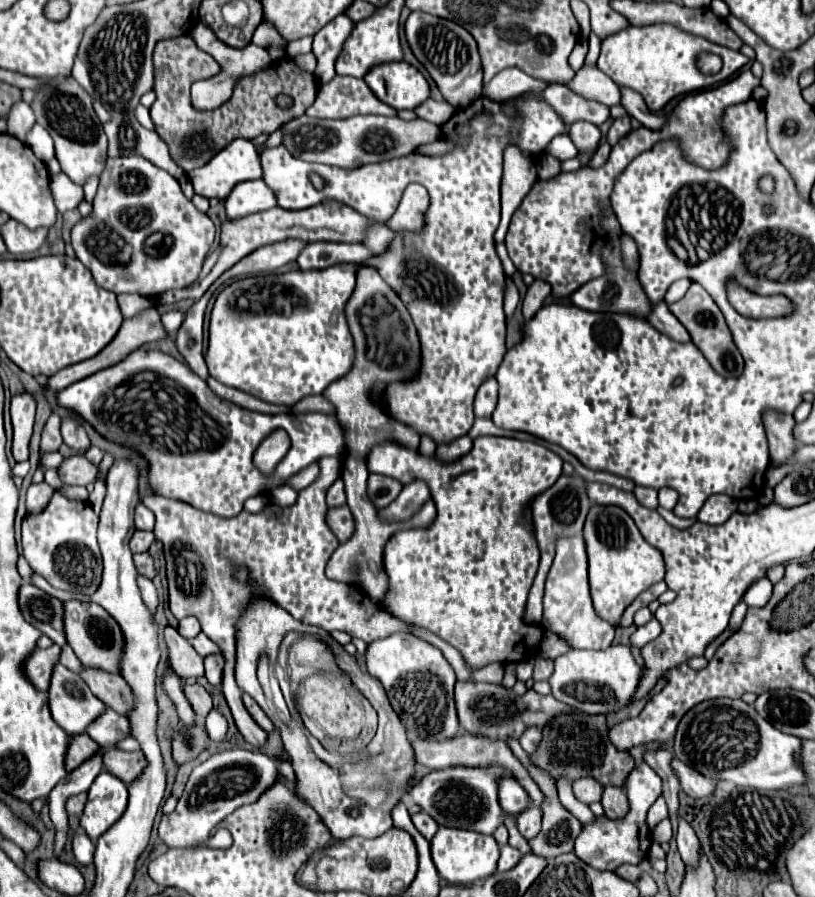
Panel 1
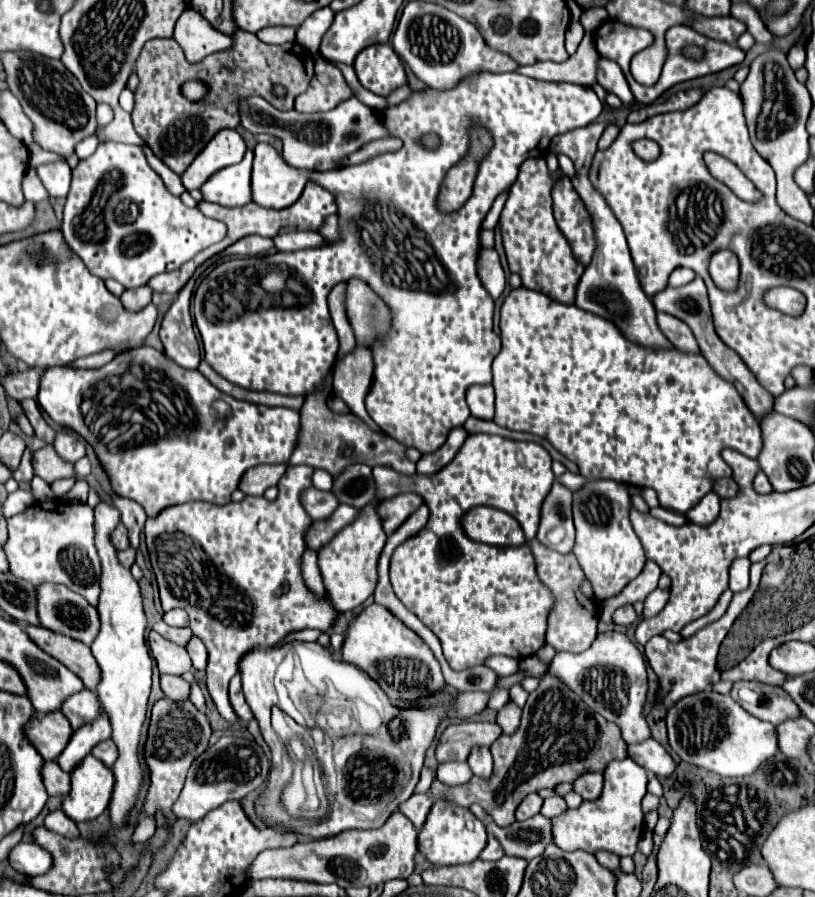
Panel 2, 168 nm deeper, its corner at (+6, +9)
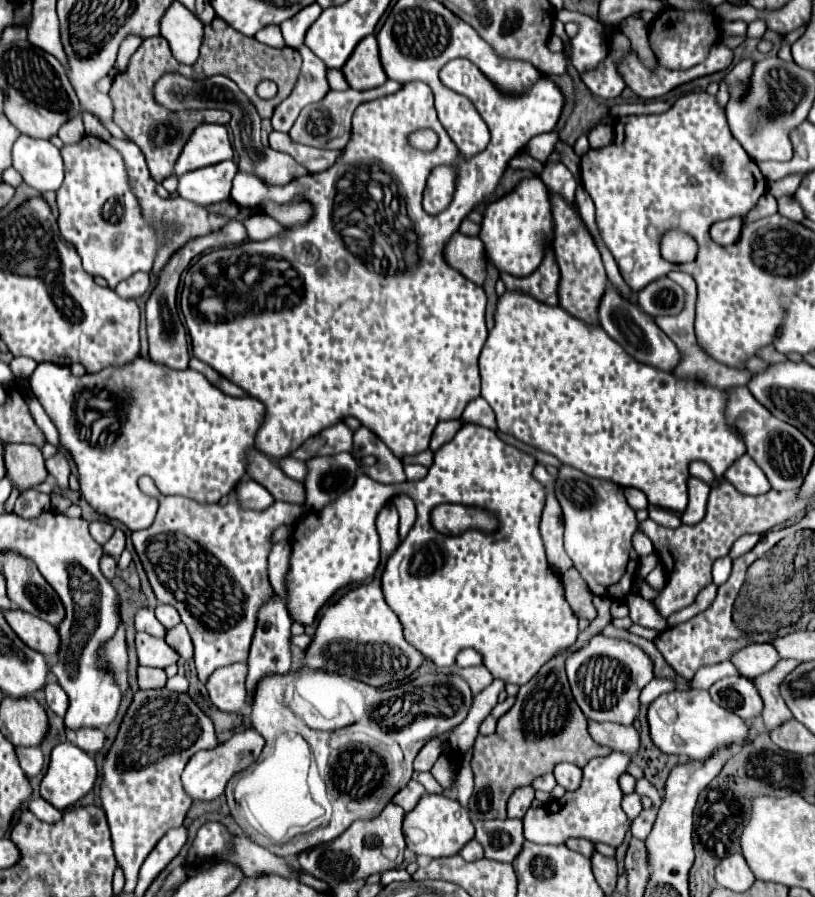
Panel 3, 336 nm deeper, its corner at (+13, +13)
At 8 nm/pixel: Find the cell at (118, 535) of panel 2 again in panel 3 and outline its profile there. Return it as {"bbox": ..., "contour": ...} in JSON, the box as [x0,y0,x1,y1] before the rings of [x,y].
{"bbox":[89,520,115,544],"contour":[[[105,520],[91,522],[91,524],[89,524],[89,534],[91,534],[93,540],[99,542],[99,544],[105,544],[105,540],[109,540],[109,538],[113,536],[113,530],[115,530],[115,528],[113,528],[109,522],[105,522]]]}

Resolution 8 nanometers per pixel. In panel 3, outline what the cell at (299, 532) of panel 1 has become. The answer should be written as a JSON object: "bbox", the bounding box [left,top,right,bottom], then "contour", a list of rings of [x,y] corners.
{"bbox":[131,496,305,682],"contour":[[[163,496],[161,498],[161,504],[159,504],[159,512],[157,512],[157,518],[153,522],[153,526],[149,530],[141,530],[141,532],[133,532],[131,534],[131,542],[135,546],[135,552],[147,572],[147,578],[151,582],[151,588],[157,596],[157,600],[161,604],[171,604],[179,616],[181,616],[181,622],[187,626],[189,630],[189,636],[193,640],[193,646],[195,646],[195,666],[197,666],[197,674],[199,674],[199,680],[205,682],[207,676],[211,676],[213,670],[217,670],[219,666],[227,666],[227,664],[235,664],[235,662],[245,662],[247,656],[249,656],[249,644],[251,644],[251,638],[253,638],[253,624],[255,624],[255,616],[257,616],[257,608],[261,608],[261,600],[265,600],[265,596],[269,596],[269,592],[273,592],[269,580],[267,580],[267,556],[269,556],[269,550],[271,550],[271,534],[277,526],[281,524],[293,524],[297,522],[301,516],[303,516],[305,508],[299,506],[299,504],[287,504],[287,502],[275,502],[273,506],[269,506],[267,510],[263,512],[253,512],[253,510],[243,510],[237,502],[229,502],[225,506],[219,506],[219,504],[197,504],[189,498],[183,498],[183,496]]]}

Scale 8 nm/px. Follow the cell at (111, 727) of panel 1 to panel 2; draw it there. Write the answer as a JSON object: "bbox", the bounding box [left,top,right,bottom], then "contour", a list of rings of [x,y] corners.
{"bbox":[62,690,102,730],"contour":[[[88,690],[70,696],[62,704],[62,714],[70,720],[74,730],[78,730],[84,724],[96,720],[100,716],[100,712],[102,712],[102,706],[100,706],[96,692],[88,692]]]}

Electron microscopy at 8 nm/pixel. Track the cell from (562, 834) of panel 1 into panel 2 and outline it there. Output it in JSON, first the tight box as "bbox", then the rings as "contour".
{"bbox":[486,814,552,860],"contour":[[[536,814],[524,822],[514,822],[508,828],[494,826],[494,822],[488,820],[486,828],[500,840],[508,856],[532,860],[540,856],[548,844],[552,844],[552,820],[542,814]]]}

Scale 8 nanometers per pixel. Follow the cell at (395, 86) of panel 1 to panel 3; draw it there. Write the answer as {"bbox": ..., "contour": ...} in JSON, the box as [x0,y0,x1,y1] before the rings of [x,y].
{"bbox":[341,36,387,90],"contour":[[[367,36],[365,40],[361,40],[361,44],[357,44],[353,56],[349,56],[341,72],[353,90],[369,90],[381,86],[387,80],[379,60],[375,36]]]}

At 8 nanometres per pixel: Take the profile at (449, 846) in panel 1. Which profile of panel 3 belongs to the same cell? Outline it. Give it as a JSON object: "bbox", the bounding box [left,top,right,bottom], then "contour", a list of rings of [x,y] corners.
{"bbox":[403,794,475,858],"contour":[[[425,794],[421,796],[419,804],[405,814],[403,834],[407,848],[411,848],[417,856],[423,854],[429,858],[445,858],[457,854],[467,844],[467,840],[473,838],[475,828],[467,810],[457,800],[451,800],[443,794]]]}

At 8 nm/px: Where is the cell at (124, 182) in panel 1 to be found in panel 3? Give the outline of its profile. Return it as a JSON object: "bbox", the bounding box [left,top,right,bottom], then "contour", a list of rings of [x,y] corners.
{"bbox":[57,136,161,288],"contour":[[[83,136],[77,144],[63,146],[61,158],[65,164],[65,180],[57,190],[57,206],[59,206],[57,222],[59,222],[61,236],[77,248],[85,272],[93,276],[103,276],[109,288],[115,288],[121,280],[129,278],[133,272],[151,272],[155,252],[161,246],[161,238],[159,232],[153,230],[141,216],[137,198],[133,196],[127,184],[127,172],[121,154],[95,136]]]}

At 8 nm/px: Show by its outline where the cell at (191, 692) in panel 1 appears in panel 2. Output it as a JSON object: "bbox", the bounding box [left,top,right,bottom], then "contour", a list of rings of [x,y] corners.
{"bbox":[160,674,192,700],"contour":[[[162,674],[160,676],[160,684],[162,684],[162,690],[164,694],[170,698],[170,700],[188,700],[190,698],[190,688],[192,684],[182,680],[180,676],[170,676],[170,674]]]}

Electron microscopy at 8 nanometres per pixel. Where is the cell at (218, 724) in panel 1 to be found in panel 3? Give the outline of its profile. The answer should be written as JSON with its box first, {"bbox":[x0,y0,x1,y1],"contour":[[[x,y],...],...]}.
{"bbox":[165,674,189,692],"contour":[[[177,674],[177,676],[173,676],[173,678],[167,680],[165,688],[167,688],[167,690],[173,690],[173,692],[187,692],[189,682],[187,682],[187,678],[185,678],[183,674]]]}

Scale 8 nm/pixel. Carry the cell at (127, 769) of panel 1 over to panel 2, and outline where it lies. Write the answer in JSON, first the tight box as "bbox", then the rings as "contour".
{"bbox":[92,740,118,768],"contour":[[[104,740],[104,742],[100,742],[100,744],[92,750],[92,756],[96,756],[96,758],[102,760],[108,768],[112,768],[114,762],[116,762],[116,758],[118,758],[118,748],[116,748],[116,744],[114,744],[112,740]]]}

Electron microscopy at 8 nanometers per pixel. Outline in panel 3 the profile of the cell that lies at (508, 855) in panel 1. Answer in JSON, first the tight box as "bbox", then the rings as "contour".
{"bbox":[459,840,483,862],"contour":[[[469,840],[461,850],[459,850],[459,856],[465,860],[465,862],[473,862],[473,860],[481,860],[483,858],[483,852],[481,852],[481,844],[477,844],[477,840]]]}

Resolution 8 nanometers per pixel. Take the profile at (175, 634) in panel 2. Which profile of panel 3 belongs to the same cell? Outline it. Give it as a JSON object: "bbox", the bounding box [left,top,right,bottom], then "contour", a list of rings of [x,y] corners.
{"bbox":[135,608,165,638],"contour":[[[149,608],[137,610],[137,614],[135,614],[135,630],[137,632],[147,632],[147,634],[157,636],[157,638],[165,636],[165,628],[157,622],[153,610],[149,610]]]}

